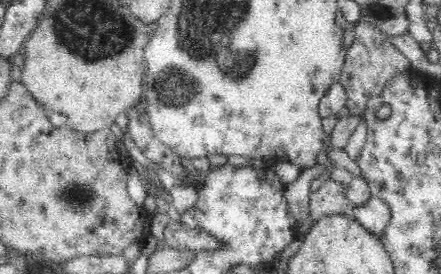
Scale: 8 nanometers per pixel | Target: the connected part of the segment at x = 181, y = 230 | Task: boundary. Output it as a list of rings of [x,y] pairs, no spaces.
[[[181,220],[170,222],[164,229],[165,245],[194,252],[216,252],[222,249],[220,238],[214,238],[206,231],[187,228]]]

